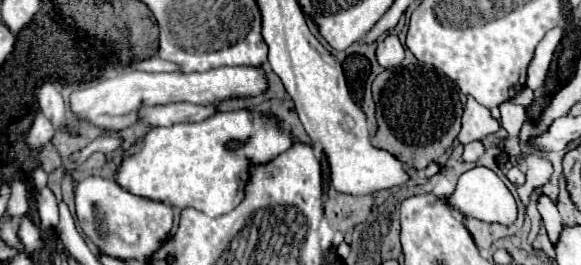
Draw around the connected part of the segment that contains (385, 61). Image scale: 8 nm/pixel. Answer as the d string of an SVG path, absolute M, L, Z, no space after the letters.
M388 34L382 42L378 42L376 58L382 68L394 68L404 60L404 46L394 34Z

